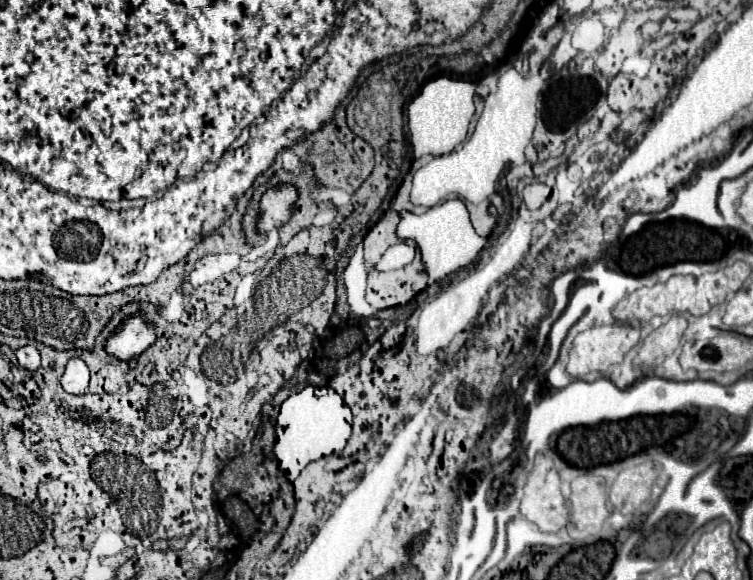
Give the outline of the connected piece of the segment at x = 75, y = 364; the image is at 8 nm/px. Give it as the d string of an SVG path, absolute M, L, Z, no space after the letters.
M72 358L64 372L64 390L68 394L84 394L88 388L88 380L90 380L90 374L84 360Z

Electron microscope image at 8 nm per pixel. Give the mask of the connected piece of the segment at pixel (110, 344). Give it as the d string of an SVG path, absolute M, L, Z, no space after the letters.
M132 316L120 332L112 334L106 342L106 350L122 360L136 358L156 340L156 332L152 326L144 326L140 316Z

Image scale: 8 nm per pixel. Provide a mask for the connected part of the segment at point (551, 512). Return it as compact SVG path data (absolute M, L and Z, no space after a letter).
M554 468L548 474L530 474L528 484L524 486L520 512L544 532L558 532L568 524L570 514L566 500L560 494L560 478Z

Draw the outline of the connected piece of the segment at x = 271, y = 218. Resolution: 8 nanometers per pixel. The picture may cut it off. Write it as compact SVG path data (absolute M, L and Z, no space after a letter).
M282 186L282 188L272 188L262 196L260 208L260 222L258 230L260 232L270 232L278 226L282 226L292 212L292 204L296 200L296 190L292 186Z

